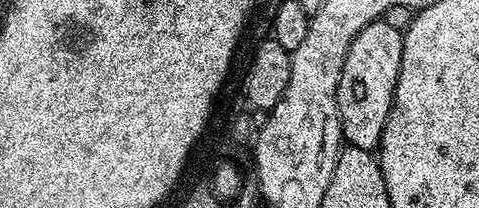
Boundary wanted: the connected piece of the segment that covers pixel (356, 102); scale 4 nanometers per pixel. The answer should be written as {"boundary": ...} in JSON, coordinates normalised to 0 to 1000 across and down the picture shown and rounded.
{"boundary":[[[791,91],[760,130],[760,149],[735,188],[735,226],[727,226],[718,341],[710,341],[710,399],[701,418],[701,495],[720,692],[781,726],[797,683],[802,591],[823,490],[839,317],[841,173],[841,144],[810,130],[806,101]]]}

